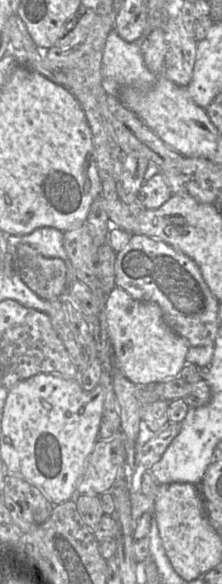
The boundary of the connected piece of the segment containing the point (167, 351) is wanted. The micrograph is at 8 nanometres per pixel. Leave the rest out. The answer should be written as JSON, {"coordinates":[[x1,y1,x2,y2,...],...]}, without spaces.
{"coordinates":[[115,286,106,301,106,318,115,360,129,381,137,386,146,386,179,376,186,364,190,345,166,323,158,304,136,300]]}

